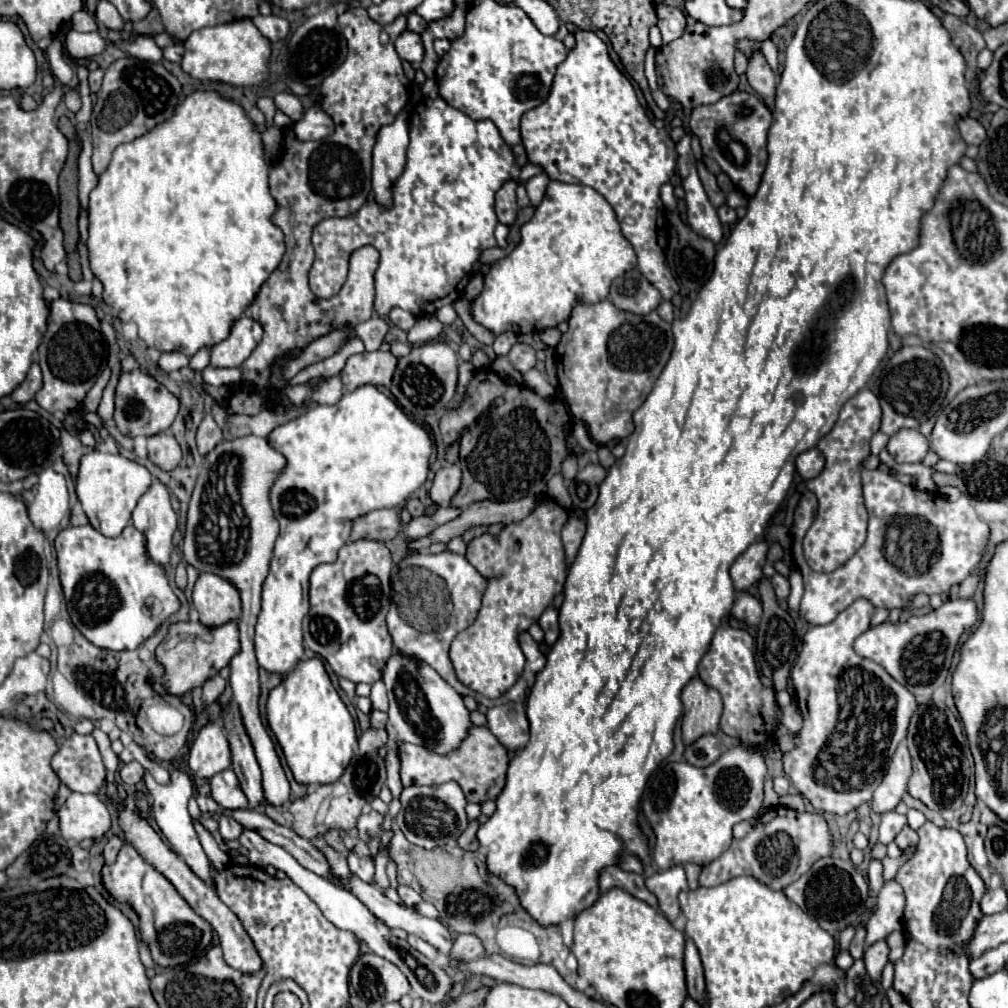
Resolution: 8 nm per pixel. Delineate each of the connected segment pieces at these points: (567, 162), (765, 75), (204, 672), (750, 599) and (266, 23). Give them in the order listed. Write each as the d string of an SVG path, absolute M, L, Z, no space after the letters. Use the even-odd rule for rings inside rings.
M576 30L574 38L576 46L568 52L568 58L558 64L550 96L544 100L544 104L522 116L522 144L530 162L540 164L552 180L590 186L608 200L616 212L616 218L620 218L624 238L632 244L638 256L638 270L652 286L660 290L664 300L670 300L674 294L678 294L678 284L664 262L664 248L667 248L668 239L660 188L674 176L678 152L668 136L668 130L658 130L650 122L630 80L610 60L606 44L588 30Z
M756 50L748 58L748 68L746 68L746 78L748 84L762 96L768 108L774 106L774 94L776 94L776 76L772 68L768 66L762 50Z
M174 622L168 628L166 638L156 648L156 662L164 668L162 686L168 694L184 696L194 688L204 686L206 680L218 676L218 672L228 666L230 658L240 652L238 642L238 624L228 622L218 628L210 628L210 640L206 640L206 626L200 622Z
M738 592L732 606L732 614L750 626L756 626L762 616L762 604L750 592Z
M258 14L258 16L252 18L252 22L254 22L254 26L262 32L262 36L268 38L270 42L284 40L286 34L290 32L290 24L288 24L288 20L282 18L282 16L274 16L274 14L262 16L262 14Z

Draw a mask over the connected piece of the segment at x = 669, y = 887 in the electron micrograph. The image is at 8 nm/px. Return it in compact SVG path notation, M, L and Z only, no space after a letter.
M672 866L670 870L656 872L646 878L648 890L658 898L660 910L666 914L670 922L674 922L680 914L680 904L678 904L678 894L682 890L688 890L684 866Z

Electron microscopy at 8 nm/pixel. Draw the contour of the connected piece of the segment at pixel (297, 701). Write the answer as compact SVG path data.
M320 658L300 660L300 664L268 694L266 720L298 784L330 784L342 776L346 764L354 756L354 720L332 686Z

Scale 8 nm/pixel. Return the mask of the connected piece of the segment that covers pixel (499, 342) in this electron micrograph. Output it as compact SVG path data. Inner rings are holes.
M502 332L502 334L498 334L496 336L496 342L494 342L494 352L498 354L498 356L506 356L508 354L508 350L510 350L510 346L512 344L516 344L516 334L514 332Z

